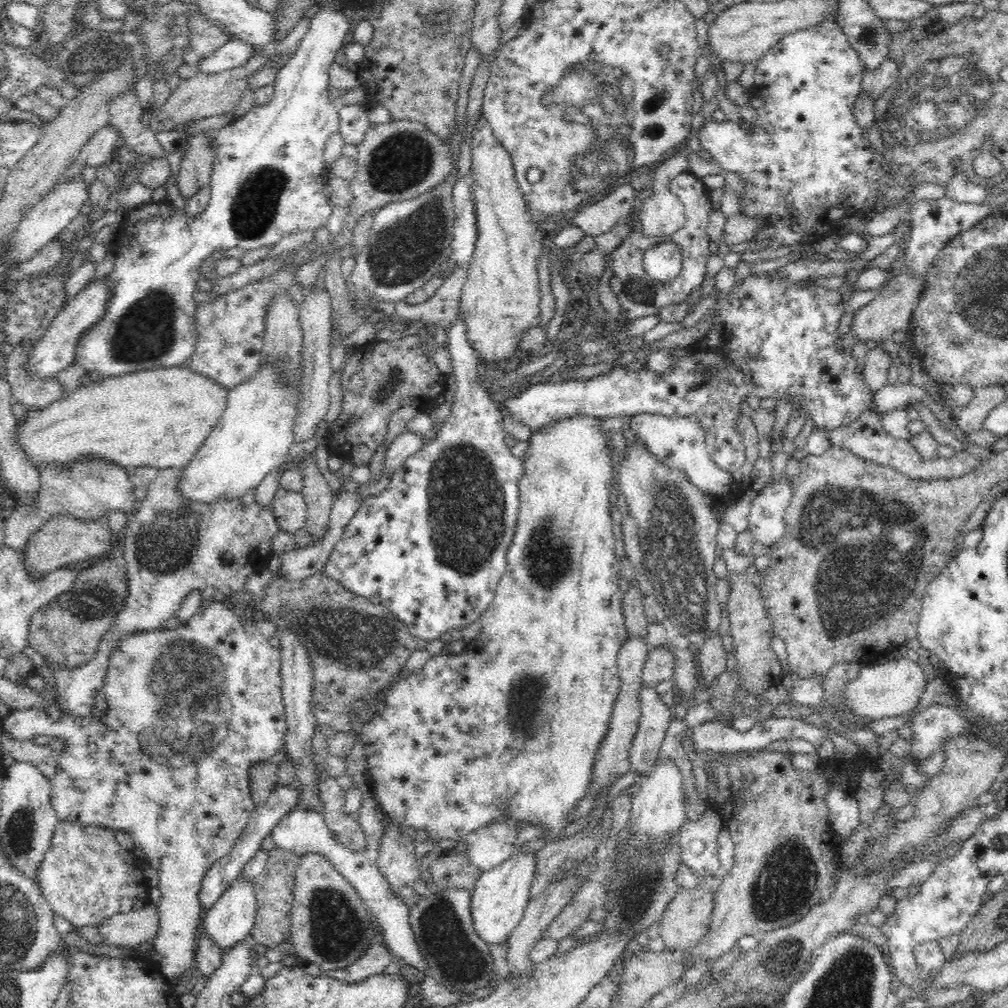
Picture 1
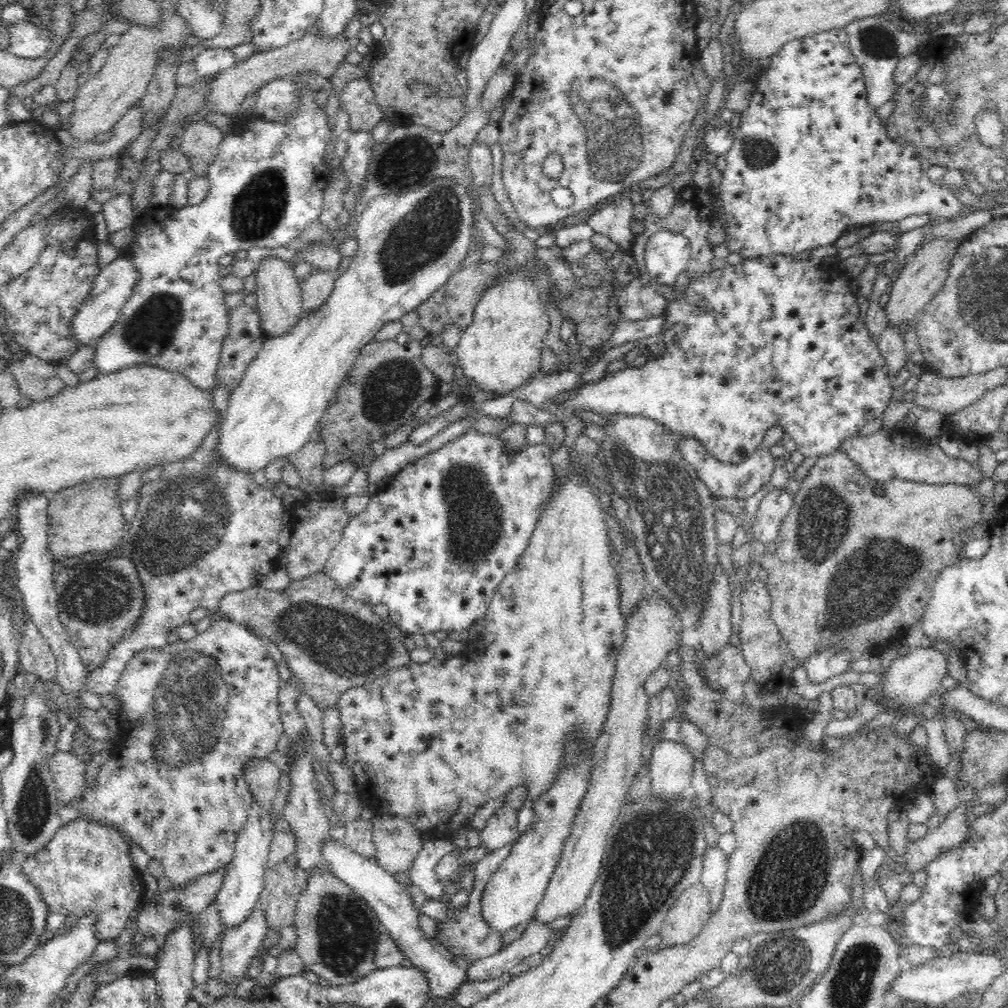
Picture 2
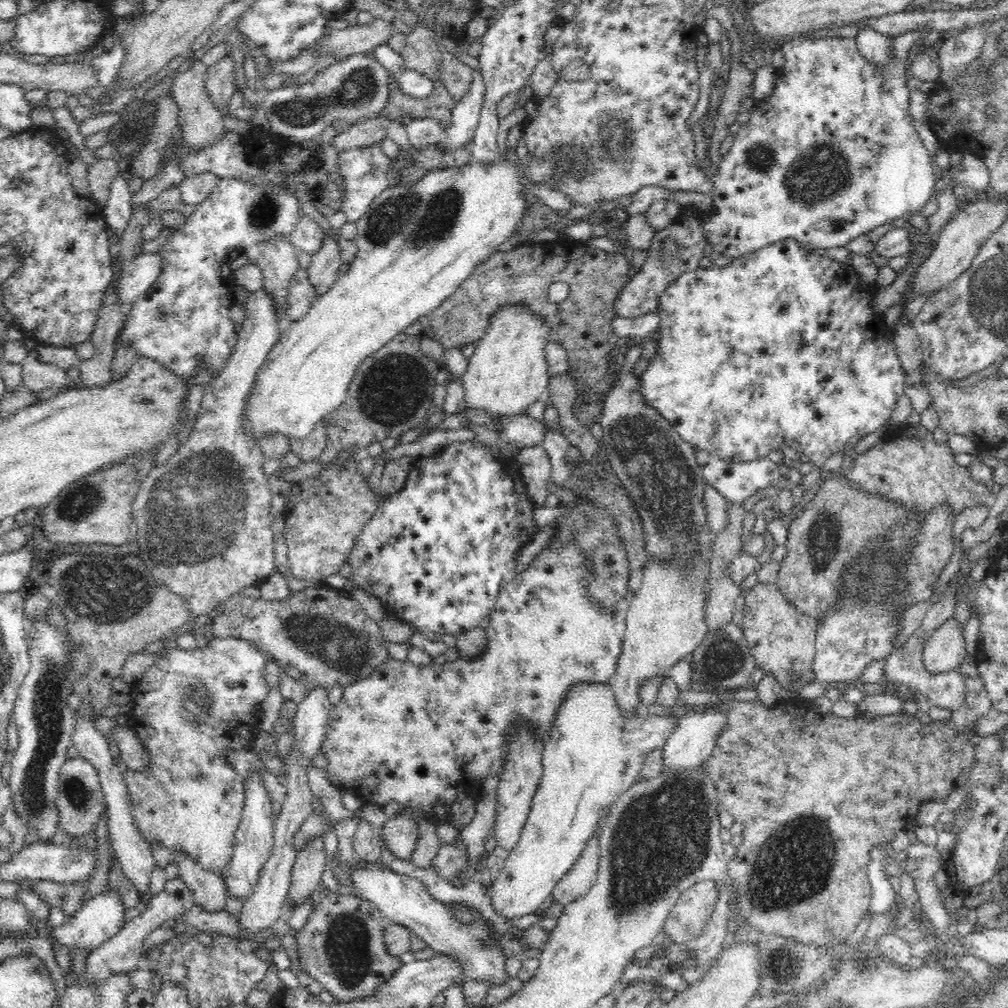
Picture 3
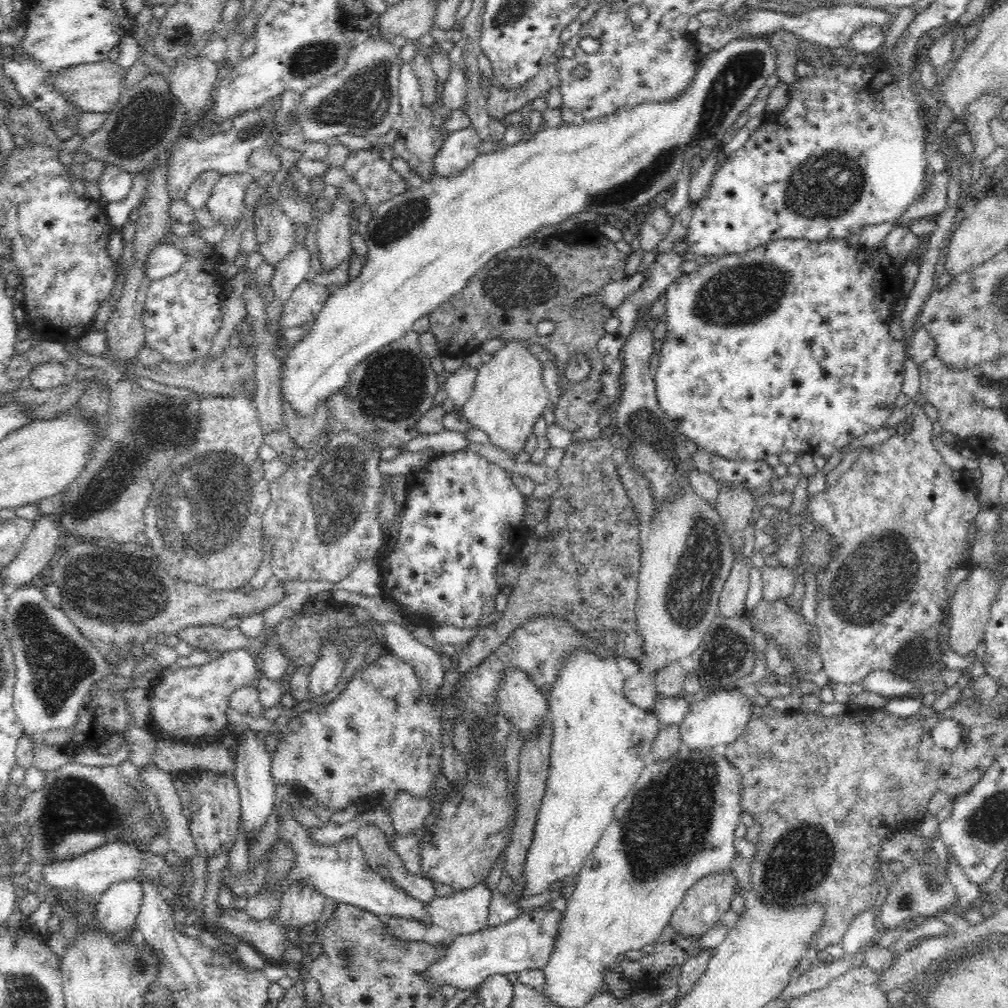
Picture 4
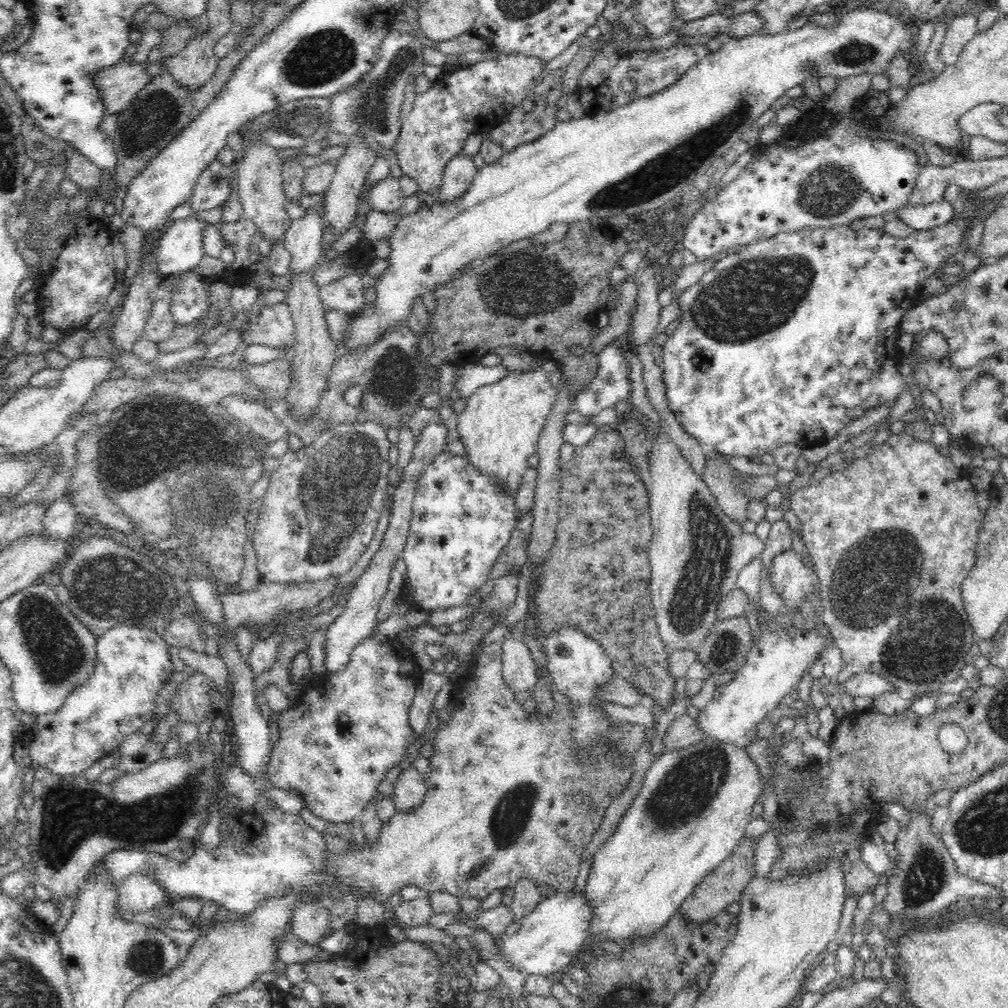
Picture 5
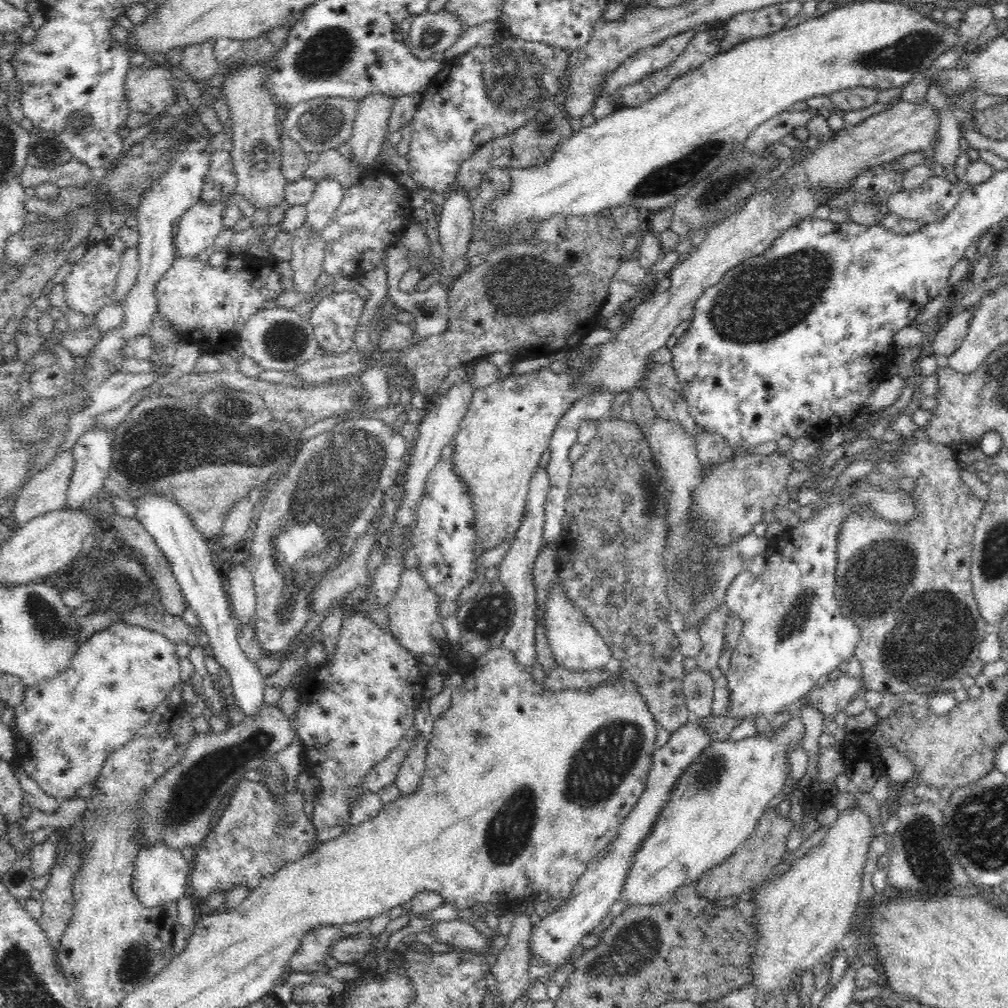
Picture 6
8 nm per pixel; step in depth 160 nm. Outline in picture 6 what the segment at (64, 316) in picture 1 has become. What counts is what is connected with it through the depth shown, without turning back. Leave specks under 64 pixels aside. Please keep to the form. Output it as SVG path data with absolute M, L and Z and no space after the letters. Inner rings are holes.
M229 199L214 204L200 200L179 219L173 238L176 257L194 259L216 244L216 236L224 230L222 217L231 204Z

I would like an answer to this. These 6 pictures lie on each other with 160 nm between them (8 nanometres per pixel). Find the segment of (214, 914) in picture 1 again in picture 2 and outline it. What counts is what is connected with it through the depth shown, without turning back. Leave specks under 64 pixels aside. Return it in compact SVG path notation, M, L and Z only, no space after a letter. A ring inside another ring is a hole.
M254 802L248 810L248 818L236 841L234 854L224 870L224 880L217 894L217 907L221 924L226 928L234 928L242 924L258 907L259 898L264 886L264 873L267 864L269 846L274 840L270 811Z

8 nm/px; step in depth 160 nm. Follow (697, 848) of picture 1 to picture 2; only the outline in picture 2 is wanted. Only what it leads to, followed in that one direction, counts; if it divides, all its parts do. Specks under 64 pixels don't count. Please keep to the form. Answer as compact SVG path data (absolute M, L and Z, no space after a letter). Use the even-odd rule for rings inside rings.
M708 846L703 854L703 867L699 876L701 882L711 894L711 910L710 916L718 908L719 902L722 900L726 875L727 856L717 847Z

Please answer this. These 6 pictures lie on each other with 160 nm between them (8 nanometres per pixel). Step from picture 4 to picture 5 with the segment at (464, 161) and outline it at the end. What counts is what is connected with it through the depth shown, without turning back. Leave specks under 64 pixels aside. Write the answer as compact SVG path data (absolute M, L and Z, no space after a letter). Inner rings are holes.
M463 150L455 154L444 167L443 181L438 198L445 202L452 202L460 198L476 176L476 167L472 157Z

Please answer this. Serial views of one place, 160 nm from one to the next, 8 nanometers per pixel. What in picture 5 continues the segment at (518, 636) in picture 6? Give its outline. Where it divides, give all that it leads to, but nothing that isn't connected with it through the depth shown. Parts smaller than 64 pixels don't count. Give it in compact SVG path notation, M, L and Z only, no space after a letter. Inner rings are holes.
M506 636L503 643L502 672L504 683L514 693L533 690L538 683L536 663L522 639Z

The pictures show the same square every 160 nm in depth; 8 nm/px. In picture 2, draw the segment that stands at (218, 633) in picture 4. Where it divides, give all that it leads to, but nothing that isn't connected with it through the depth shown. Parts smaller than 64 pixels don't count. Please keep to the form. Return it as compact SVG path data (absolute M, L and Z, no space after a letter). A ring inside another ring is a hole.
M323 572L292 581L290 586L282 591L256 586L241 592L227 593L220 599L217 615L242 624L263 639L270 639L282 651L302 690L314 700L322 712L326 712L330 706L336 706L349 689L369 684L387 675L390 670L411 661L410 651L404 645L407 634L374 614L371 605L346 595L345 591Z

